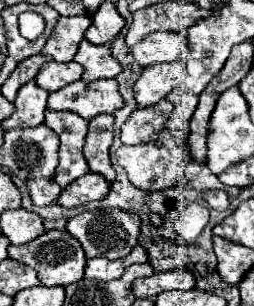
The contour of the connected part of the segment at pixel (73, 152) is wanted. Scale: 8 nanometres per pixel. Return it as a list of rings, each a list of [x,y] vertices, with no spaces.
[[[46,111],[44,123],[60,137],[60,163],[56,167],[54,181],[64,189],[74,179],[90,171],[82,153],[84,137],[88,133],[88,121],[68,111]]]

